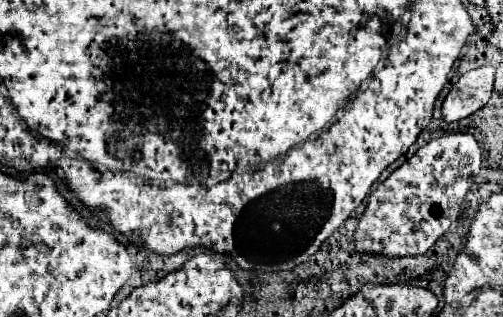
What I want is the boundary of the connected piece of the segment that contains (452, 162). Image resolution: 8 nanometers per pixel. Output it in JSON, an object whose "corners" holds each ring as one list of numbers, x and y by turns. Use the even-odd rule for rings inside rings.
{"corners":[[446,133,420,147,408,161,404,161,378,189,370,195,370,203,360,217,356,237,356,249,364,253,382,253,386,257,404,257,426,253,438,239,450,229,460,215,462,201,474,183,474,171,480,171,482,151,470,133]]}

